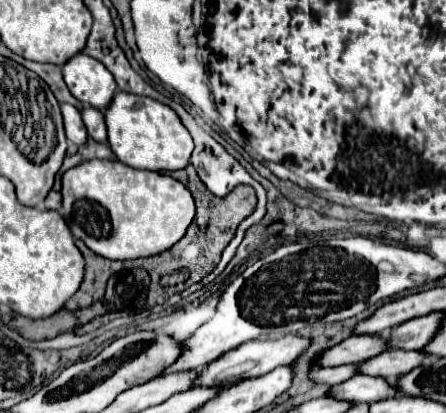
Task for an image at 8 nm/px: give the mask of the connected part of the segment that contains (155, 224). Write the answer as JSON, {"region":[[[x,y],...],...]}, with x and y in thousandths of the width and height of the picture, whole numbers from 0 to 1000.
{"region":[[[204,385],[146,414],[137,472],[141,472],[137,521],[150,535],[164,574],[182,579],[200,603],[209,603],[235,627],[280,632],[280,627],[339,622],[365,613],[370,603],[383,603],[415,569],[419,550],[437,525],[433,477],[401,438],[365,419],[285,404],[271,390]]]}

